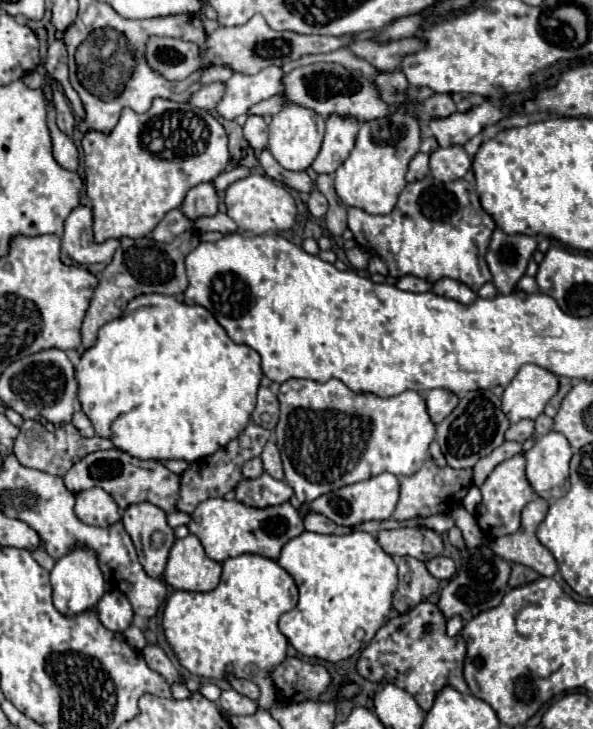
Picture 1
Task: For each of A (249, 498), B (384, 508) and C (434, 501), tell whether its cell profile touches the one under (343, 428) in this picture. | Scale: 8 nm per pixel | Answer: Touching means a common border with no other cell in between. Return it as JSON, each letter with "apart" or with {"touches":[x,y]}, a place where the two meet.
{"A":{"touches":[289,485]},"B":{"touches":[352,483]},"C":{"touches":[416,471]}}

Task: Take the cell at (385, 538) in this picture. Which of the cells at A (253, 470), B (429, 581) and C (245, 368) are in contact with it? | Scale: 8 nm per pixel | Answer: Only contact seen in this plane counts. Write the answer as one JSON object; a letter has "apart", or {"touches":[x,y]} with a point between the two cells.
{"A":"apart","B":{"touches":[412,557]},"C":"apart"}

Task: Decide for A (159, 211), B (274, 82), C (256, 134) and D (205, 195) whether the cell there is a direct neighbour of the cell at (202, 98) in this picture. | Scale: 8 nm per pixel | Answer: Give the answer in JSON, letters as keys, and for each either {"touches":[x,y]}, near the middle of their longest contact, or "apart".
{"A":{"touches":[199,107]},"B":{"touches":[222,97]},"C":"apart","D":"apart"}

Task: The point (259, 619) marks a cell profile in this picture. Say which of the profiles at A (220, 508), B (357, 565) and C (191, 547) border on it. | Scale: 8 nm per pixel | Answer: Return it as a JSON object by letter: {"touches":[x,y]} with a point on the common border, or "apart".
{"A":{"touches":[252,553]},"B":{"touches":[295,604]},"C":{"touches":[204,591]}}

